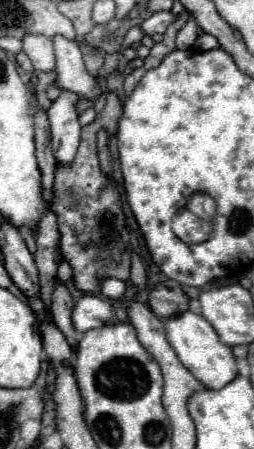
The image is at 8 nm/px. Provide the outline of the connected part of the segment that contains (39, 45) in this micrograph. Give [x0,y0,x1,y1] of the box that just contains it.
[22,36,56,72]

